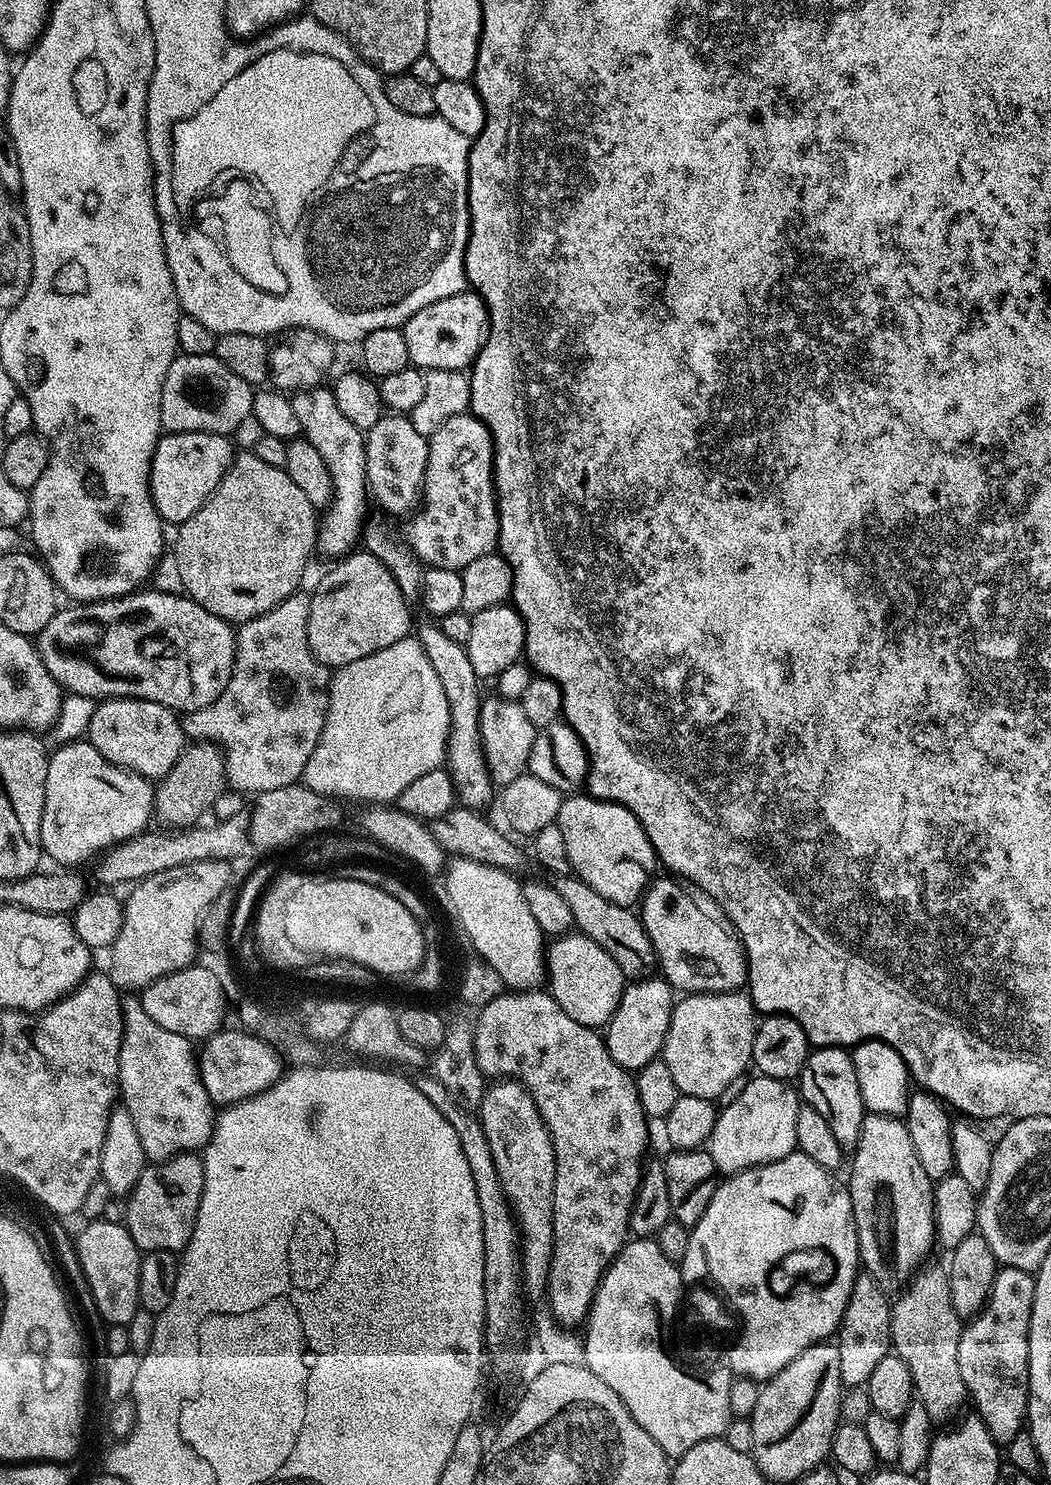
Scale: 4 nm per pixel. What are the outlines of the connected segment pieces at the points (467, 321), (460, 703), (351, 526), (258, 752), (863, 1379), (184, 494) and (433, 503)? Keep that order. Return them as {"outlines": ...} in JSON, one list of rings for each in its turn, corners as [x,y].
{"outlines":[[[[471,290],[422,306],[402,325],[409,365],[421,370],[468,370],[488,334],[488,311],[484,300]]],[[[434,622],[432,624],[417,625],[416,639],[426,652],[426,658],[430,660],[430,666],[434,669],[434,674],[438,674],[438,680],[445,691],[447,704],[450,706],[450,730],[447,736],[447,750],[445,752],[444,766],[451,775],[451,780],[455,784],[457,801],[465,808],[481,809],[492,796],[494,785],[489,777],[489,770],[485,764],[484,752],[481,750],[480,742],[480,678],[474,673],[474,666],[470,663],[470,658],[465,645],[453,642],[446,634],[442,633],[440,626]]],[[[326,386],[308,388],[290,398],[294,414],[298,417],[303,439],[318,450],[332,479],[332,499],[328,501],[318,520],[316,548],[331,558],[343,558],[357,547],[362,536],[364,499],[369,499],[366,476],[365,433],[342,415],[331,389]]],[[[297,590],[274,610],[239,625],[236,632],[236,661],[226,688],[210,706],[194,710],[183,717],[185,737],[192,742],[216,745],[224,761],[224,779],[229,789],[241,794],[255,794],[290,786],[304,775],[306,762],[318,744],[328,709],[329,673],[317,662],[308,645],[308,611],[310,596]]],[[[857,1275],[854,1286],[850,1290],[848,1305],[840,1319],[839,1336],[840,1340],[835,1341],[835,1346],[838,1350],[841,1385],[867,1385],[870,1374],[874,1374],[878,1362],[882,1362],[882,1358],[886,1358],[893,1351],[890,1296],[873,1276]]],[[[169,432],[156,441],[152,465],[148,471],[148,489],[161,521],[179,526],[208,501],[232,465],[234,445],[226,436],[209,432]]],[[[465,414],[446,418],[446,422],[442,422],[442,426],[427,437],[427,442],[429,456],[422,503],[411,517],[413,520],[405,526],[404,532],[402,530],[402,539],[422,565],[463,570],[474,562],[474,558],[482,558],[493,552],[500,538],[500,516],[496,512],[496,486],[492,478],[492,435],[476,416]]]]}

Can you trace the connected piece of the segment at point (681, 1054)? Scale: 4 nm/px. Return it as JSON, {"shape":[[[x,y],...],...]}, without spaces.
{"shape":[[[747,991],[693,992],[677,999],[662,1059],[670,1066],[681,1096],[716,1102],[734,1078],[749,1071],[758,1013]]]}

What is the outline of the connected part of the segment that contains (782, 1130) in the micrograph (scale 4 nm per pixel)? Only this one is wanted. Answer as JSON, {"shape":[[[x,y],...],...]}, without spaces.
{"shape":[[[753,1075],[730,1106],[720,1108],[716,1125],[706,1142],[717,1173],[735,1174],[747,1168],[773,1164],[797,1151],[798,1110],[802,1103],[791,1083],[769,1076]]]}

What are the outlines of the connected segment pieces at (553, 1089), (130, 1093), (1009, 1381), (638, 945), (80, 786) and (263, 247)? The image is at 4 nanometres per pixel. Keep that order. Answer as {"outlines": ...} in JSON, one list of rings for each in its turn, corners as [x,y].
{"outlines":[[[[506,990],[498,998],[494,998],[494,1002],[490,1002],[485,1008],[479,1009],[475,1013],[476,1020],[474,1019],[474,1027],[472,1029],[472,1037],[474,1038],[474,1054],[476,1055],[476,1062],[478,1066],[482,1069],[485,1077],[488,1078],[507,1078],[510,1080],[518,1080],[521,1084],[527,1088],[528,1093],[534,1098],[534,1102],[538,1108],[538,1114],[542,1114],[544,1119],[544,1124],[548,1127],[548,1133],[552,1139],[552,1145],[554,1146],[554,1158],[556,1159],[556,1177],[554,1178],[554,1206],[552,1207],[552,1261],[548,1267],[548,1284],[546,1287],[546,1301],[548,1300],[547,1307],[552,1313],[552,1319],[556,1321],[557,1324],[572,1330],[577,1326],[583,1325],[588,1318],[588,1311],[592,1305],[592,1299],[596,1293],[596,1287],[600,1285],[600,1280],[604,1276],[604,1271],[612,1265],[612,1260],[617,1254],[621,1252],[624,1248],[626,1241],[630,1236],[630,1229],[628,1223],[630,1222],[630,1214],[632,1213],[632,1203],[636,1200],[636,1192],[640,1189],[640,1177],[644,1170],[644,1165],[646,1163],[646,1155],[644,1156],[644,1151],[648,1148],[648,1124],[650,1124],[649,1117],[645,1116],[642,1110],[642,1102],[638,1102],[638,1090],[636,1089],[636,1081],[634,1079],[633,1073],[629,1072],[628,1069],[618,1066],[618,1062],[614,1062],[614,1058],[610,1058],[608,1053],[608,1048],[604,1044],[604,1037],[601,1035],[597,1029],[587,1028],[582,1026],[578,1022],[574,1022],[574,1018],[570,1018],[570,1014],[566,1014],[558,1006],[558,1002],[551,996],[547,991],[544,990]]],[[[125,995],[120,1009],[124,1029],[118,1054],[118,1096],[134,1120],[142,1150],[152,1162],[169,1160],[183,1152],[199,1153],[210,1142],[218,1112],[210,1094],[206,1094],[206,1086],[202,1086],[193,1041],[182,1034],[162,1030],[142,1010],[139,995]]],[[[1001,1267],[983,1310],[963,1327],[959,1338],[958,1370],[965,1393],[991,1436],[1002,1446],[1023,1431],[1027,1421],[1029,1324],[1035,1289],[1033,1273]]],[[[560,874],[554,883],[558,894],[570,906],[572,923],[575,931],[581,936],[590,938],[618,962],[618,970],[626,978],[647,978],[653,975],[656,964],[656,954],[652,951],[652,943],[642,926],[639,915],[631,907],[610,902],[610,898],[602,898],[598,890],[590,890],[586,882],[582,882],[575,874]]],[[[84,738],[61,743],[56,749],[57,752],[53,751],[48,757],[46,798],[40,827],[40,847],[47,859],[49,856],[50,859],[57,860],[60,863],[57,865],[60,866],[80,866],[76,864],[99,857],[105,850],[140,835],[149,827],[154,816],[153,781],[127,772],[117,764],[111,764]]],[[[222,184],[222,190],[224,190],[224,208],[222,208],[224,212],[220,212],[220,214],[222,214],[224,222],[226,222],[226,246],[224,246],[224,250],[222,250],[225,265],[234,266],[234,264],[236,264],[239,272],[244,274],[244,282],[248,282],[248,278],[250,278],[250,283],[257,284],[262,292],[270,294],[282,292],[282,290],[284,290],[284,271],[280,269],[280,264],[274,260],[274,252],[272,252],[273,246],[270,246],[268,224],[266,224],[262,212],[258,210],[258,206],[254,206],[256,200],[254,200],[252,196],[248,196],[246,186],[240,186],[240,184],[234,184],[234,186],[230,186],[230,188],[224,188],[224,184]]]]}

